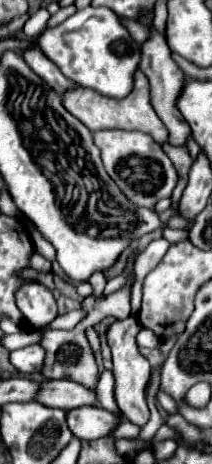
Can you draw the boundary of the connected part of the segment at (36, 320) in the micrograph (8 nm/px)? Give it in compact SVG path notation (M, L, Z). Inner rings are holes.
M38 281L24 283L18 289L16 303L18 303L18 309L22 311L24 319L28 321L28 325L32 325L36 329L46 327L48 323L52 323L58 317L58 309L56 309L52 291Z

